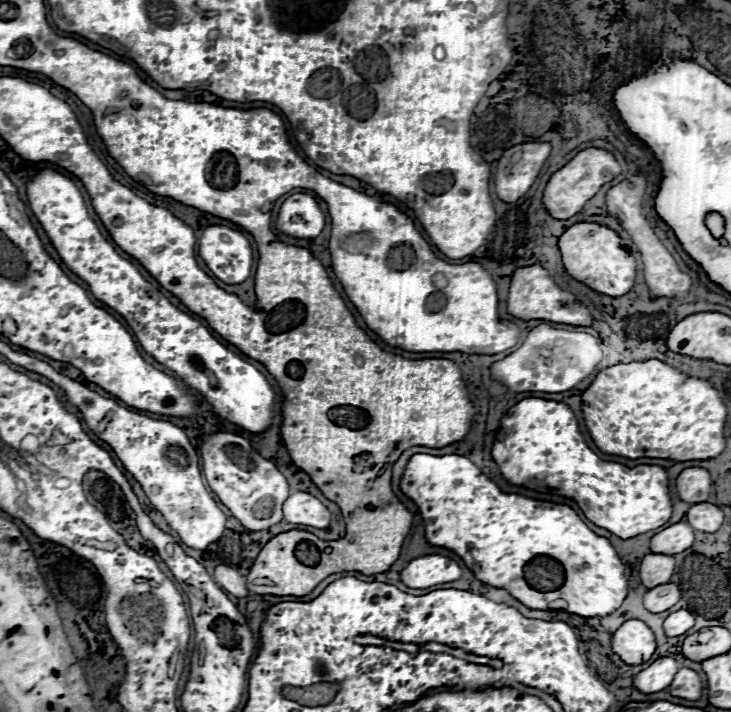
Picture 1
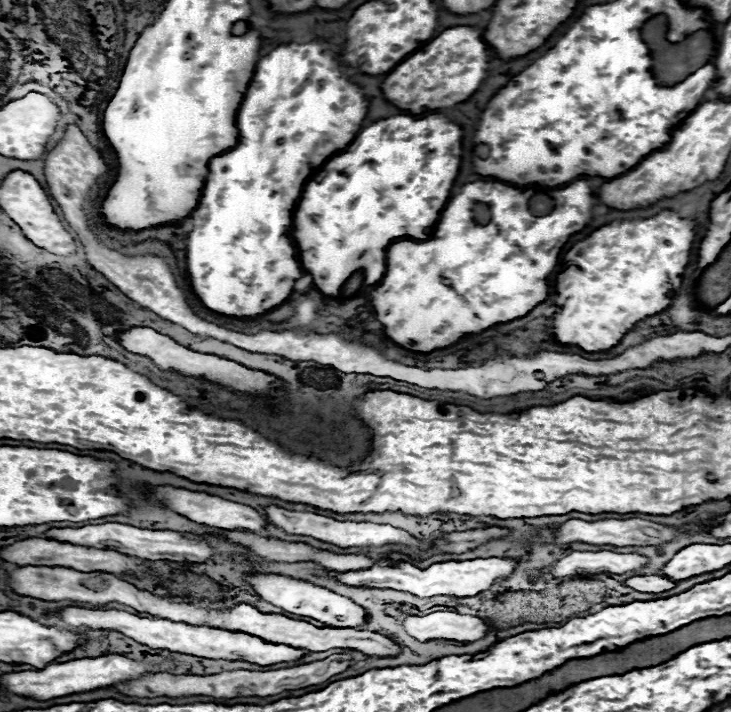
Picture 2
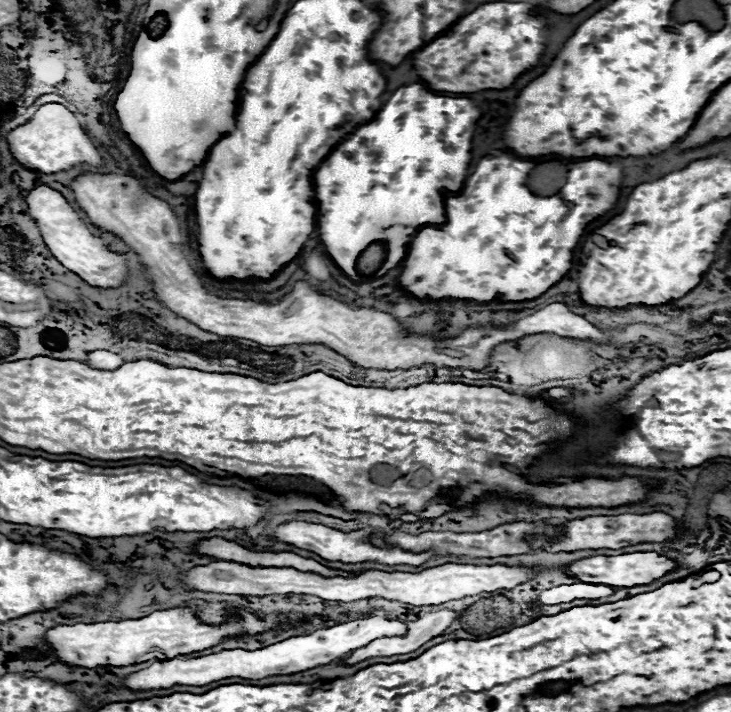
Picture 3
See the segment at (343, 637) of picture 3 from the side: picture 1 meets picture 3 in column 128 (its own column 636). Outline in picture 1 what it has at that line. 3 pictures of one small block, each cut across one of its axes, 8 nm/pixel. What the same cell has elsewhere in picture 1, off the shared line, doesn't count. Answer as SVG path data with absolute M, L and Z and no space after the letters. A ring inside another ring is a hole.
M658 658L646 670L634 676L634 686L644 694L654 694L668 688L676 672L678 672L678 664L674 658Z

